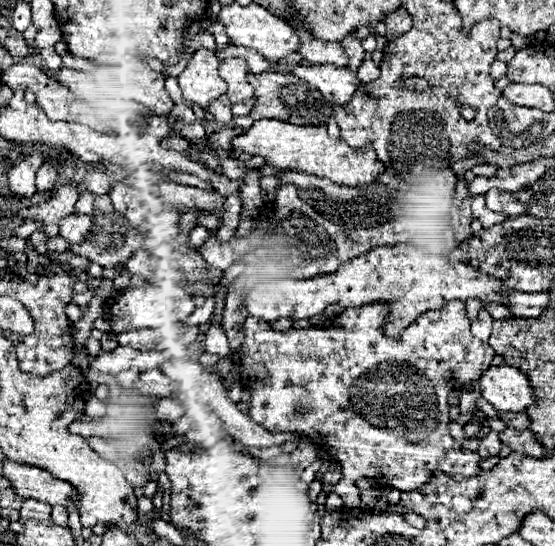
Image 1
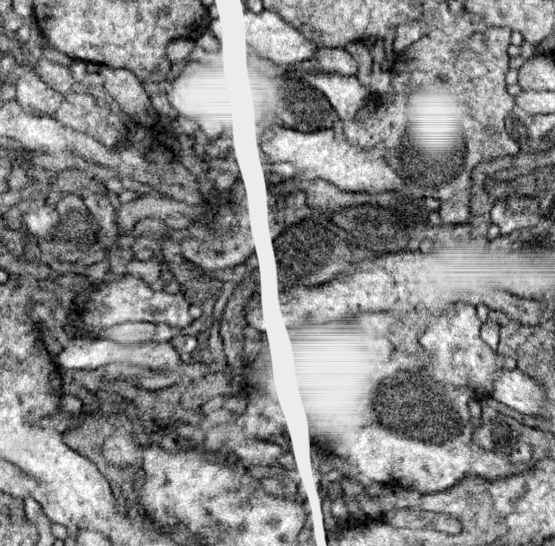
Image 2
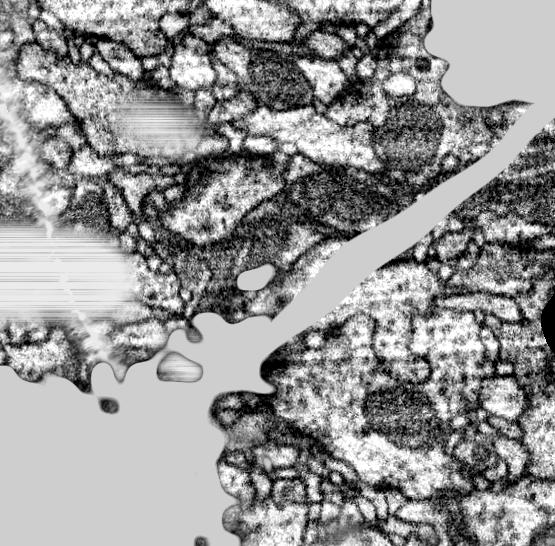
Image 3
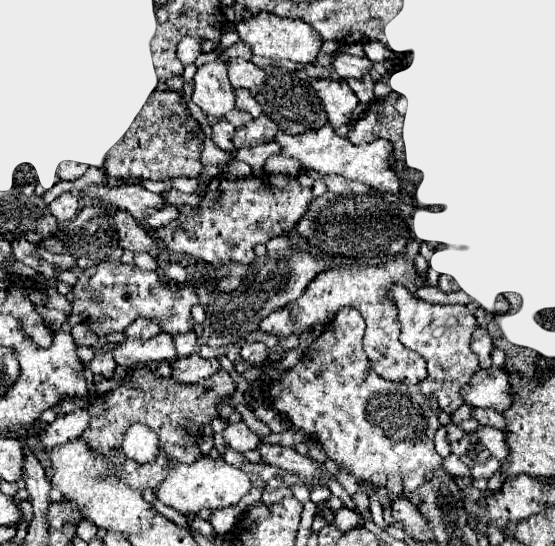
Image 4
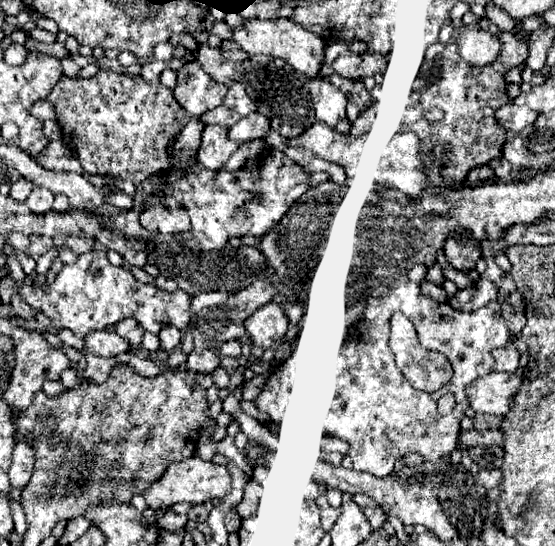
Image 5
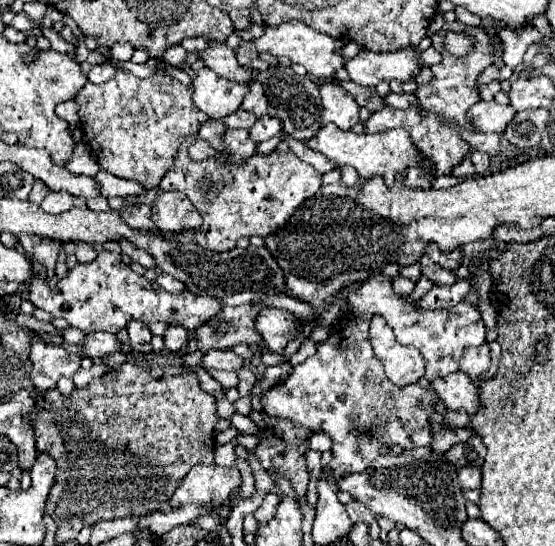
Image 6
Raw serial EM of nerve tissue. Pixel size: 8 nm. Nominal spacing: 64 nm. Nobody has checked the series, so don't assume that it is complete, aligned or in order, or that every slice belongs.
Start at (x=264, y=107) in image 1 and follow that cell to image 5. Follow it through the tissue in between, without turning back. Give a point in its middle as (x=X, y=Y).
(x=280, y=95)

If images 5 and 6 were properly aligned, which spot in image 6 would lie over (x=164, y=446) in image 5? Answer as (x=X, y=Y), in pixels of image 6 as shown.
(x=181, y=449)

